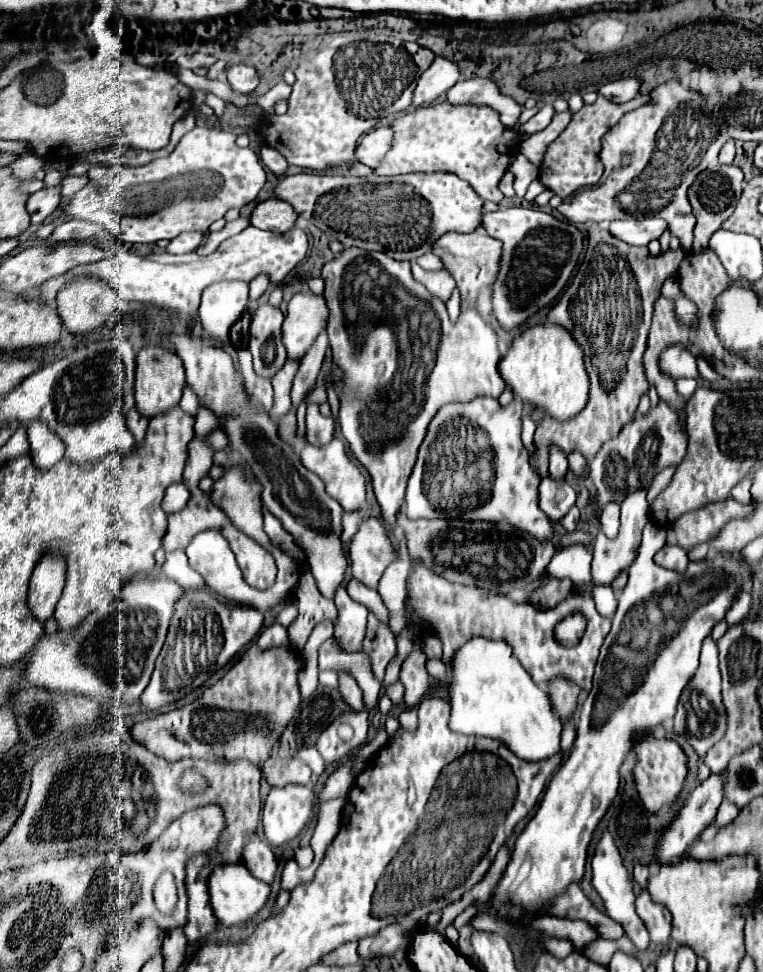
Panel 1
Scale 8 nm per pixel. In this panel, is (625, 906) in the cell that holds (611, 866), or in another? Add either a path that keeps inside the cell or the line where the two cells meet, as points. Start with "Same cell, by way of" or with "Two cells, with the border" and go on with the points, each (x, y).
Same cell, by way of (617, 886)

